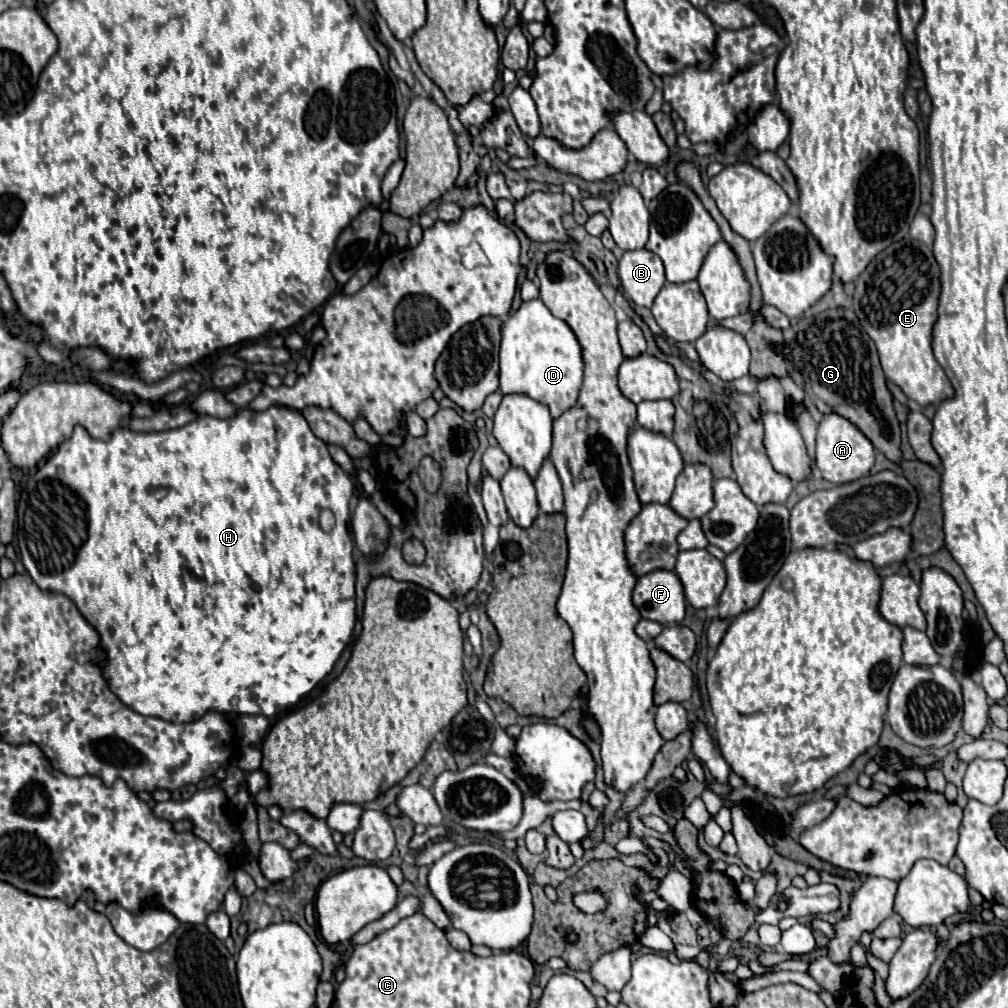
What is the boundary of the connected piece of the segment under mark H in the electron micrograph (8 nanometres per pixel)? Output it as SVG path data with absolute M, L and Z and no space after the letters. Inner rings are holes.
M270 406L264 412L242 410L238 416L226 418L226 420L214 418L214 416L198 416L190 424L186 424L182 428L176 428L176 430L166 430L166 432L134 432L130 428L116 428L112 432L110 440L106 440L106 442L92 440L82 426L76 426L74 432L72 432L72 438L66 440L64 444L60 444L58 452L48 458L48 462L28 480L26 488L22 490L22 498L18 502L18 530L16 530L16 538L18 538L18 546L20 546L20 558L22 558L28 574L32 576L32 580L40 588L44 588L44 590L66 594L72 602L76 602L80 614L88 620L88 624L92 624L92 628L96 628L96 632L100 636L100 648L106 654L106 658L102 662L98 662L98 666L100 666L102 676L106 678L110 690L128 708L144 714L144 716L156 716L156 718L164 718L164 720L172 720L172 722L192 722L196 718L202 718L210 710L220 712L220 714L234 712L234 714L274 718L282 710L298 704L306 694L310 694L332 672L336 660L340 658L342 650L346 648L346 644L350 642L350 636L354 632L354 624L356 624L356 600L354 600L354 572L356 564L354 558L352 558L354 542L352 542L352 536L350 536L350 530L348 530L348 524L350 524L350 498L352 498L352 494L354 494L352 478L338 464L334 464L334 460L330 458L326 442L322 442L320 438L316 438L312 434L308 422L304 420L304 416L298 410L292 410L292 408L286 408L286 406ZM326 508L336 516L336 524L334 524L334 528L330 532L324 532L320 528L320 522L318 522L320 512L326 510Z

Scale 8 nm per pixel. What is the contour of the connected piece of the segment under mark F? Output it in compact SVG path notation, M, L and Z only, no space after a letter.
M654 570L638 578L632 602L640 610L642 618L656 620L662 626L682 622L686 614L682 582L668 570Z

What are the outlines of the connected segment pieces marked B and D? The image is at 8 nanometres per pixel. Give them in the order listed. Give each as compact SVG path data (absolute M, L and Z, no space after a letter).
M628 250L618 262L618 276L624 294L634 300L636 306L650 308L660 288L666 284L662 260L648 250Z
M536 298L522 306L502 324L500 344L500 392L526 394L550 408L552 418L572 408L582 386L582 350L570 326L556 318L546 304Z

